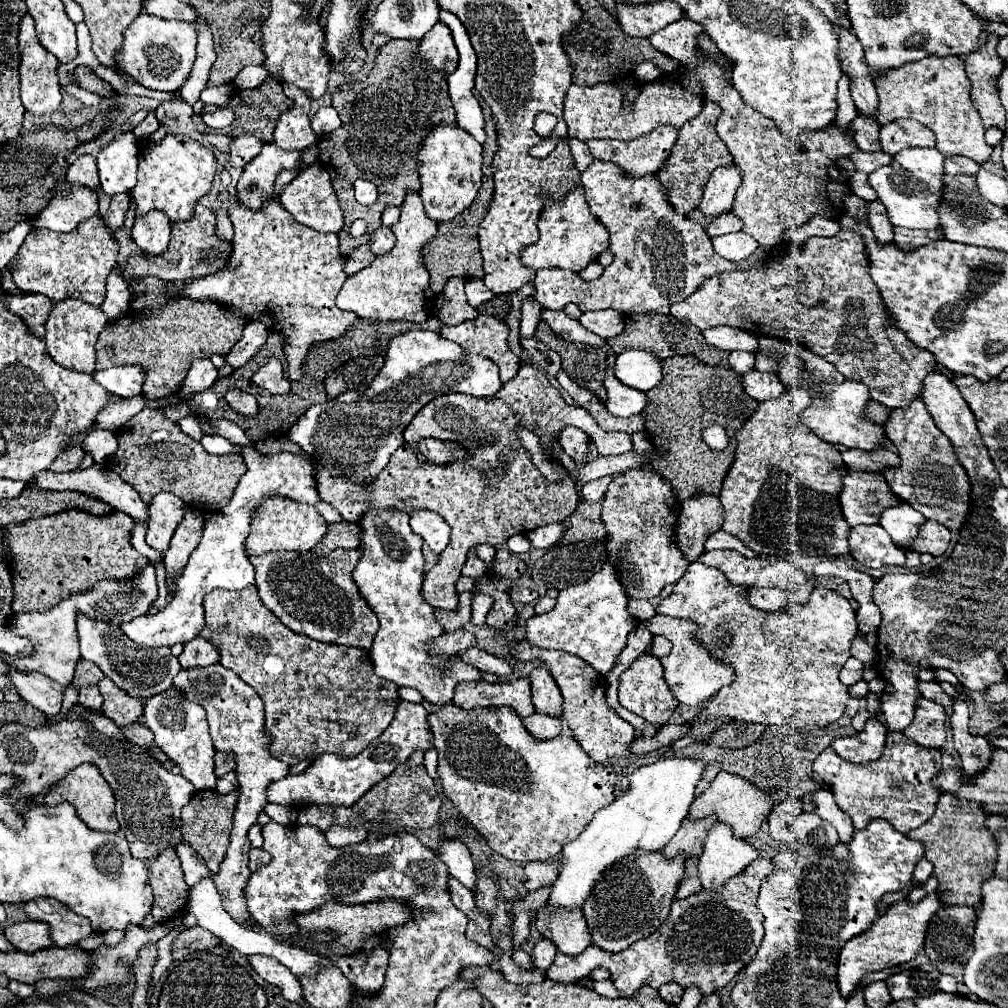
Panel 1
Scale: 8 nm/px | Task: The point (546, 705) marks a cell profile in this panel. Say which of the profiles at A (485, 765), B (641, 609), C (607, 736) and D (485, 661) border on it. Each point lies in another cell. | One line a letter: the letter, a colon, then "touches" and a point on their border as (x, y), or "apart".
A: apart
B: apart
C: touches (555, 682)
D: apart

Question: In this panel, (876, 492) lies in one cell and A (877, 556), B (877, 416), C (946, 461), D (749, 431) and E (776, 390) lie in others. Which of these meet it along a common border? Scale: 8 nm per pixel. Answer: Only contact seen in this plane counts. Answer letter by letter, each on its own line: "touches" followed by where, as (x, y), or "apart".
A: touches (865, 524)
B: apart
C: touches (889, 486)
D: touches (840, 502)
E: apart

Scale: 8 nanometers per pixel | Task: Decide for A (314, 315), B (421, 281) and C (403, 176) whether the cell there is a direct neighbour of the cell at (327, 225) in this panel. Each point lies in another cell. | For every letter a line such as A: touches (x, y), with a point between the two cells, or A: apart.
A: touches (294, 216)
B: apart
C: touches (335, 193)

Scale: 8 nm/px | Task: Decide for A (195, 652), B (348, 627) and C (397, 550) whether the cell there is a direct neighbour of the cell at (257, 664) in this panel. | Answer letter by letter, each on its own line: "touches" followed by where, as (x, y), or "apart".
A: touches (213, 643)
B: touches (302, 633)
C: touches (376, 673)

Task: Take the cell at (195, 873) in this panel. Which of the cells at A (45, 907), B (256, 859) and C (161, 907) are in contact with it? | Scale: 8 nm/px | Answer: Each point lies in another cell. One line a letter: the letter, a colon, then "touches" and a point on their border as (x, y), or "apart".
A: apart
B: apart
C: touches (181, 867)

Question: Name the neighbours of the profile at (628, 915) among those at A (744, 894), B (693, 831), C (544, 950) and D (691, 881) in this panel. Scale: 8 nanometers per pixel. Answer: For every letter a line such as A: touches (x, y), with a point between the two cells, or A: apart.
A: touches (639, 939)
B: touches (675, 855)
C: apart
D: touches (681, 877)

